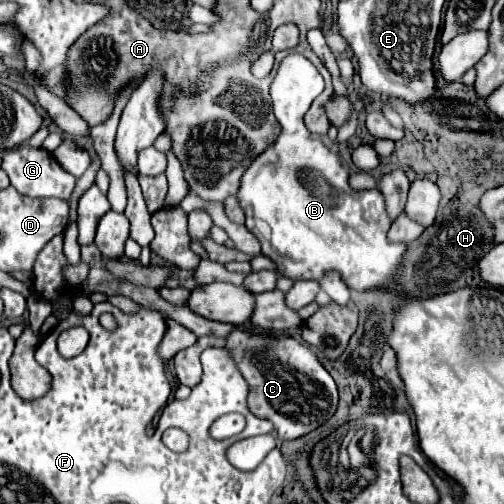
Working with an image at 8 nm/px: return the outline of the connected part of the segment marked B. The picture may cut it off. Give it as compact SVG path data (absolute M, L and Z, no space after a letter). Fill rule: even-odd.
M294 54L294 56L286 56L286 58L280 62L278 72L276 72L274 82L272 82L272 88L270 88L270 96L272 96L272 104L274 104L276 118L278 118L278 122L282 124L282 134L280 134L278 140L276 140L270 148L266 148L266 152L262 152L262 154L250 164L250 168L244 172L242 184L240 184L240 190L238 190L240 206L244 208L244 214L246 214L246 228L260 240L260 244L262 244L262 254L268 256L268 258L272 258L272 260L276 262L280 274L284 274L284 276L288 276L288 278L292 278L292 280L318 280L326 270L338 270L350 290L358 290L358 292L376 290L376 288L382 288L382 286L390 284L392 276L394 276L396 270L400 268L400 260L402 260L402 256L404 256L404 252L406 252L406 244L390 244L390 242L386 240L386 232L388 232L388 228L390 228L392 222L390 222L390 218L386 216L384 198L382 198L380 190L378 190L378 188L372 188L372 190L364 190L364 192L352 192L352 188L350 188L350 184L348 184L350 172L342 166L340 154L336 154L332 148L328 148L326 142L312 138L312 134L306 130L306 126L304 126L306 106L308 106L318 94L322 94L322 90L324 90L324 80L322 80L322 76L318 74L318 70L314 68L314 64L312 64L310 60L306 60L306 58L300 56L300 54ZM262 222L270 228L268 234L262 234L262 232L260 232L258 224L262 224Z

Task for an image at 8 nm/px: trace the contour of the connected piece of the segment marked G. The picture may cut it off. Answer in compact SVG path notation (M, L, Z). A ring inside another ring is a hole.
M22 144L10 152L4 152L2 158L2 170L8 174L10 184L24 196L30 198L62 198L70 200L72 190L76 186L76 178L62 170L62 166L54 160L50 152L44 148L30 148L28 144Z

